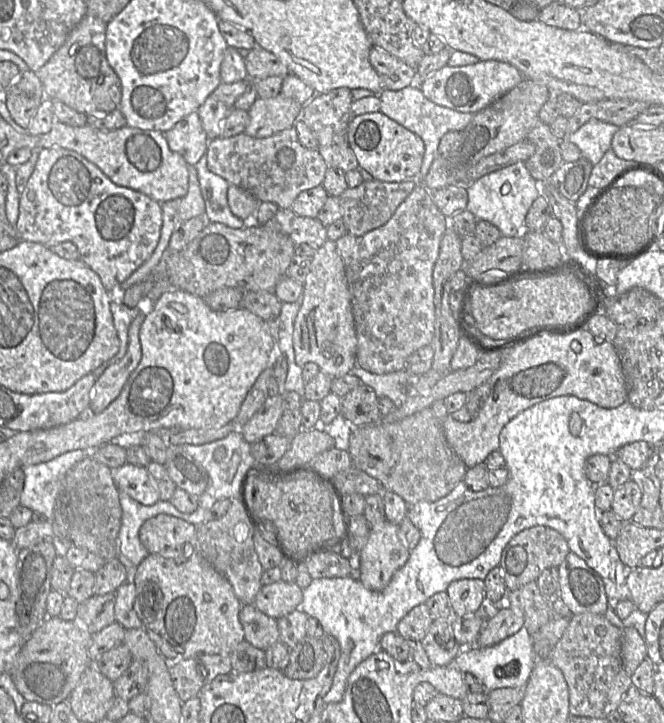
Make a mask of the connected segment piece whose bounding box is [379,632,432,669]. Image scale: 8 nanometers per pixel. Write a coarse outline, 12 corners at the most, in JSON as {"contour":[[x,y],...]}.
{"contour":[[397,632],[382,636],[379,649],[397,664],[432,667],[421,642]]}

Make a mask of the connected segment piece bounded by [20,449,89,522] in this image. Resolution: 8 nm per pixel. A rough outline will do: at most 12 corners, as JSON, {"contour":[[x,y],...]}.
{"contour":[[72,450],[22,467],[20,505],[52,522],[67,471],[88,457]]}

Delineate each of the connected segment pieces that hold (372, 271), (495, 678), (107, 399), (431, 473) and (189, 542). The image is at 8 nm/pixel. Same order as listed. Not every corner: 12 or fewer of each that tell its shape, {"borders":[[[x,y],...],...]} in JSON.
{"borders":[[[417,184],[384,225],[335,241],[356,365],[431,345],[450,219]],[[523,626],[494,646],[462,649],[454,665],[485,692],[525,687],[538,658]],[[129,326],[126,354],[96,380],[87,412],[99,414],[118,397],[142,357],[139,331]],[[431,407],[347,428],[353,466],[408,505],[468,467]],[[173,515],[146,520],[139,538],[150,554],[187,561],[197,526]]]}

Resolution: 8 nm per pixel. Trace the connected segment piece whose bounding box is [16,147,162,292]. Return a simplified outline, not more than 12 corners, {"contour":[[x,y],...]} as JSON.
{"contour":[[39,150],[22,241],[75,244],[108,292],[150,258],[161,203]]}

